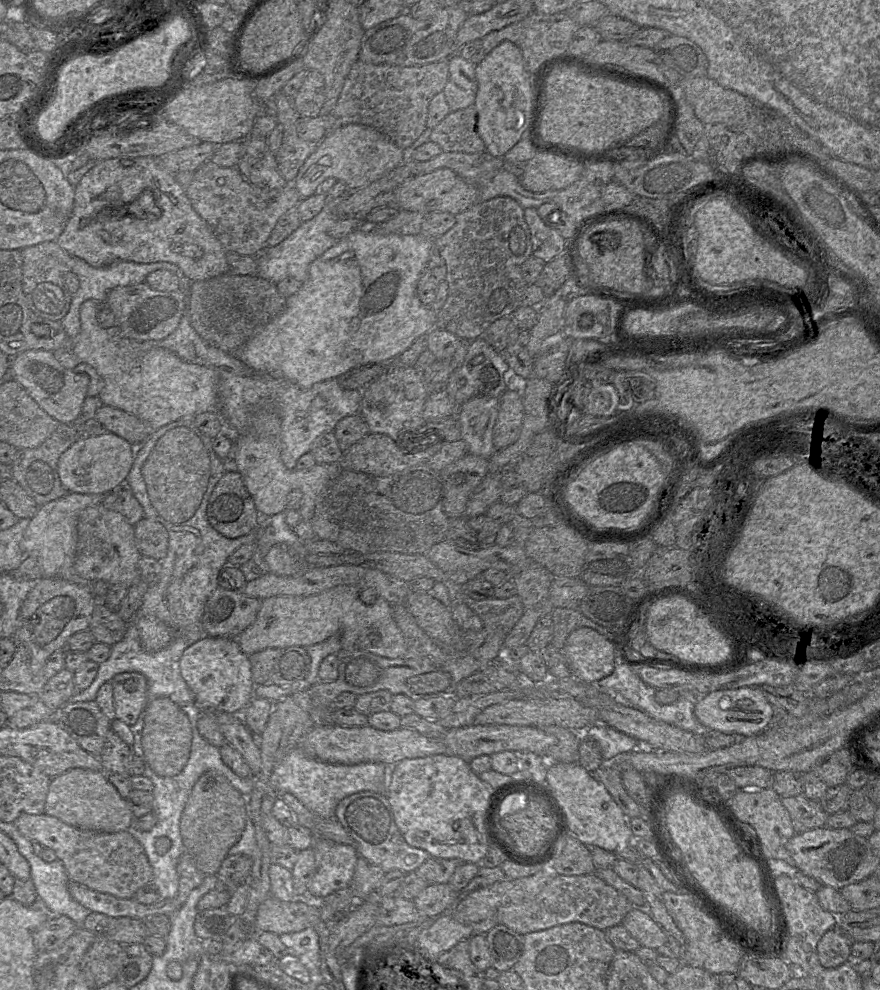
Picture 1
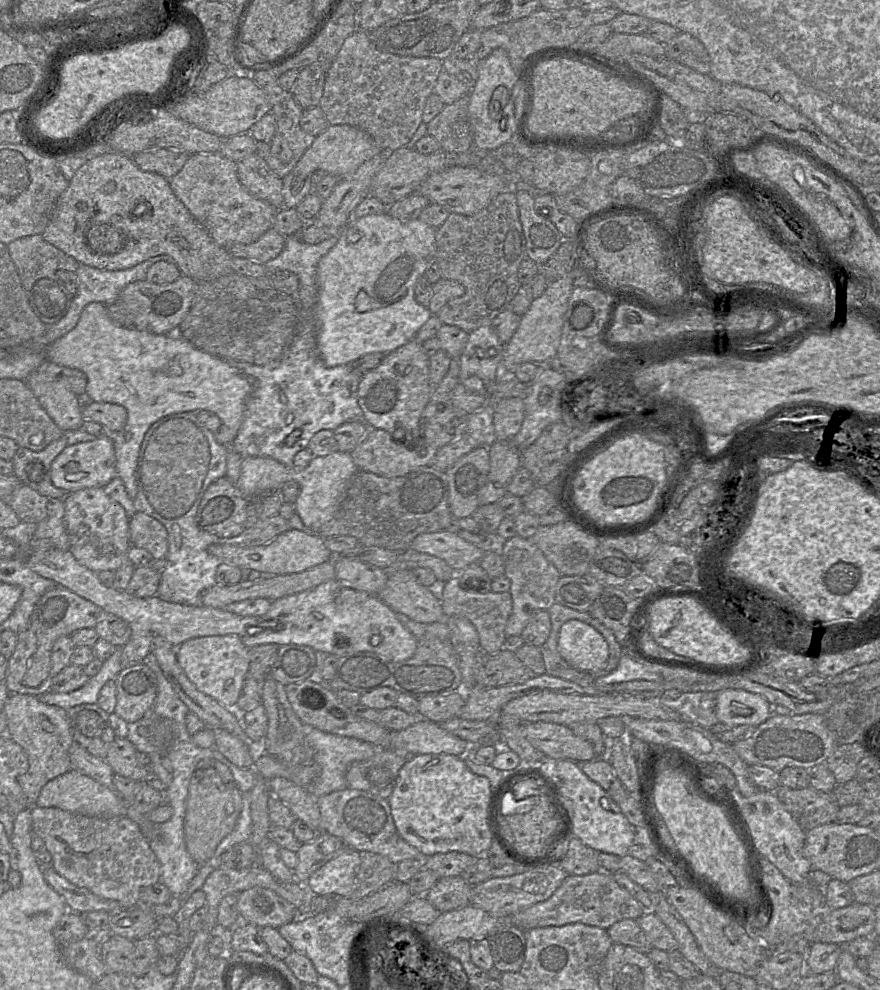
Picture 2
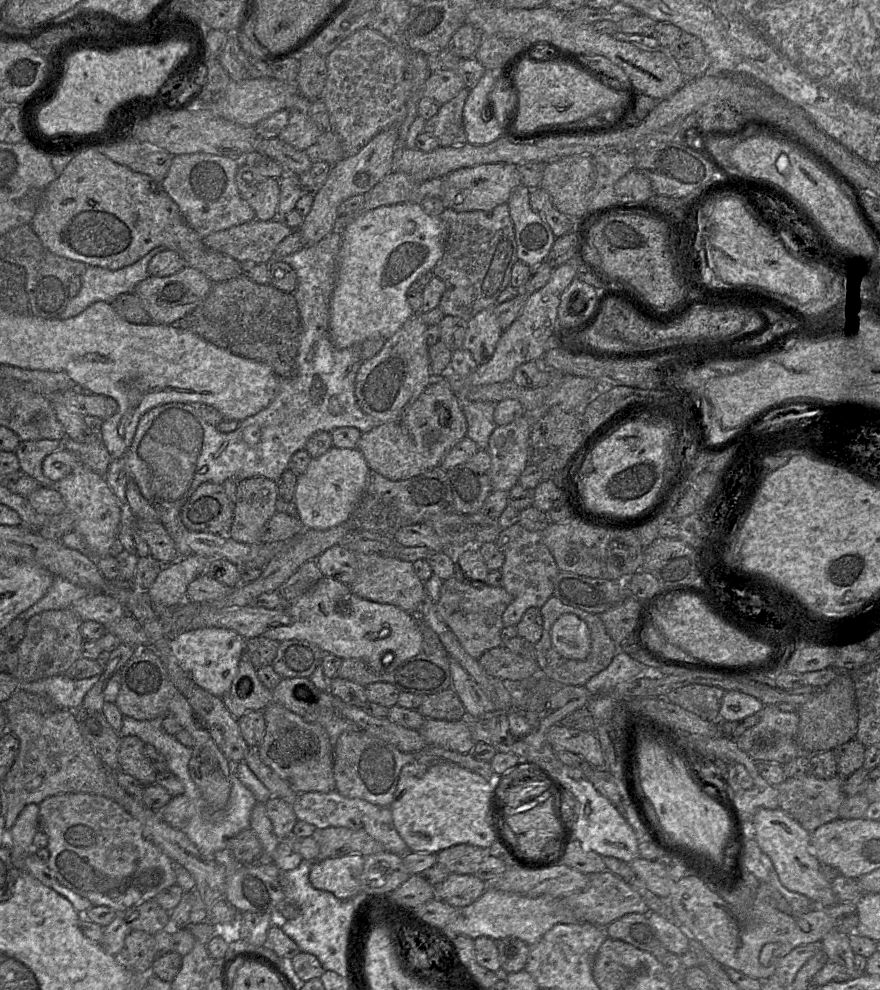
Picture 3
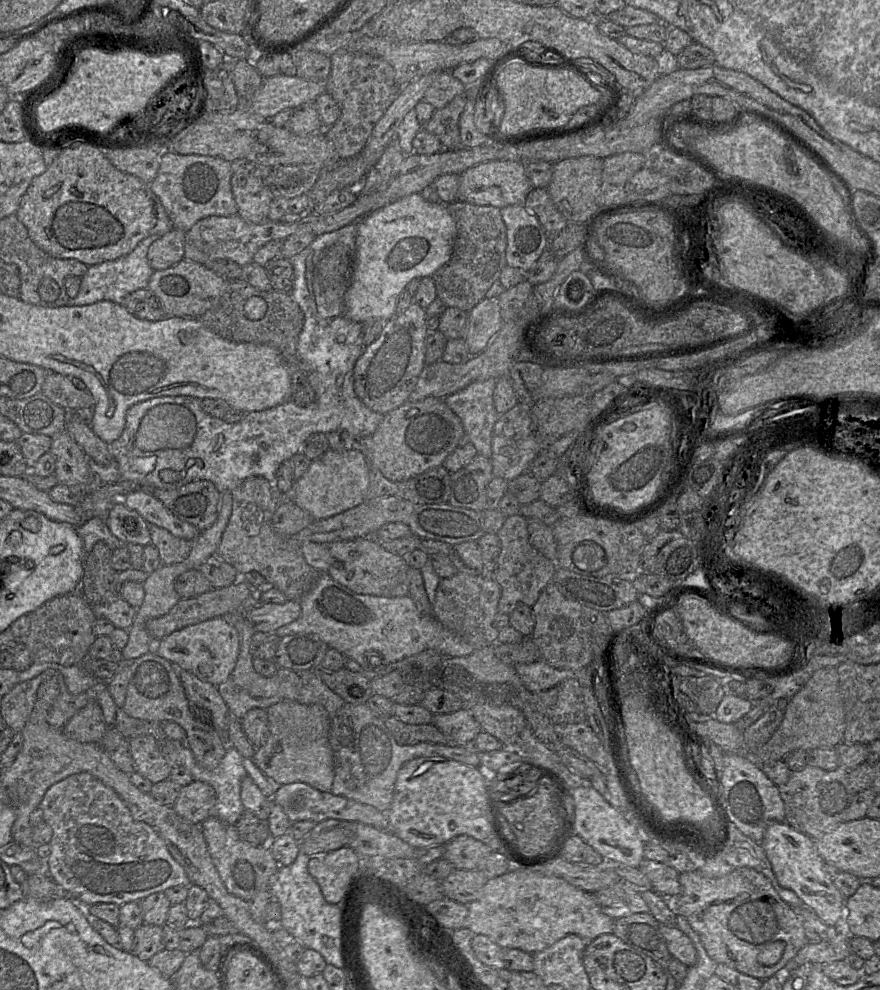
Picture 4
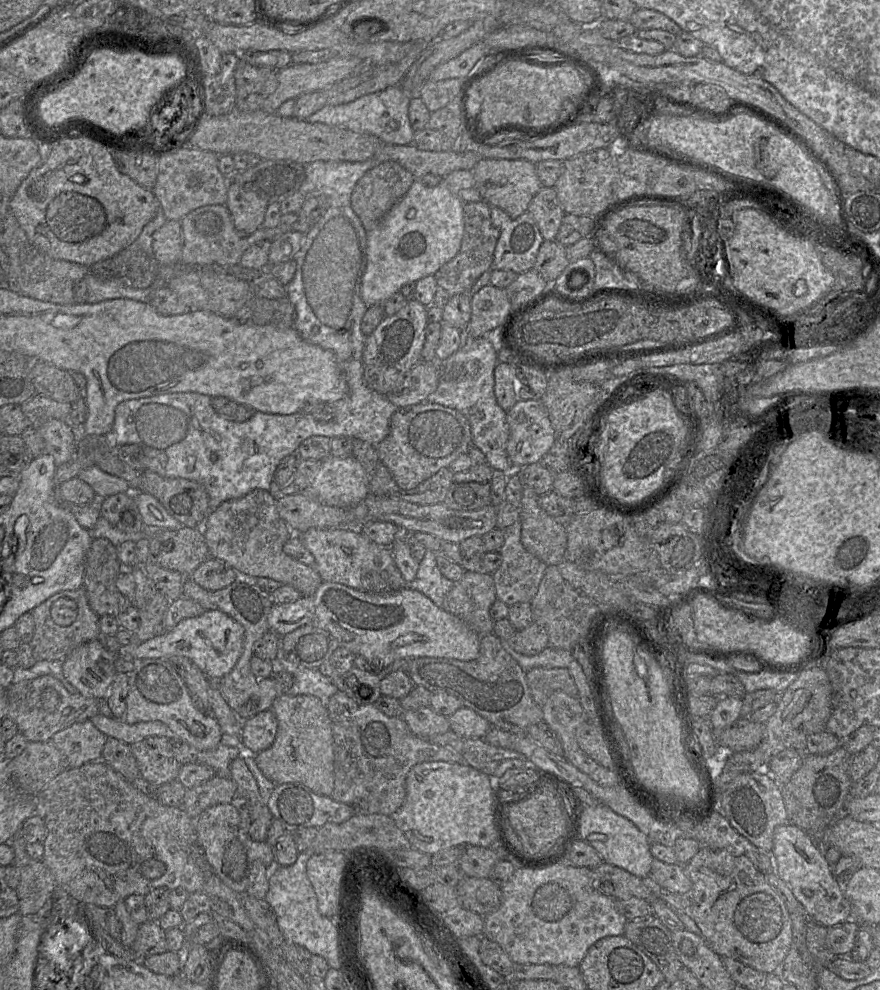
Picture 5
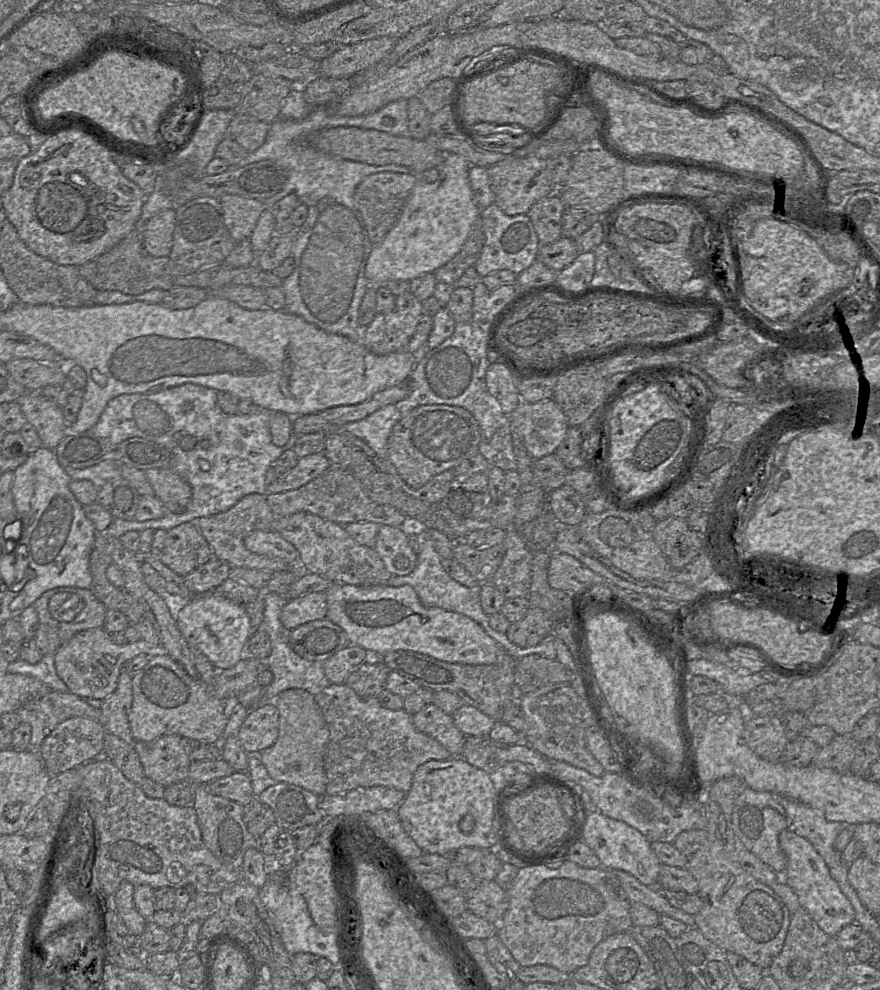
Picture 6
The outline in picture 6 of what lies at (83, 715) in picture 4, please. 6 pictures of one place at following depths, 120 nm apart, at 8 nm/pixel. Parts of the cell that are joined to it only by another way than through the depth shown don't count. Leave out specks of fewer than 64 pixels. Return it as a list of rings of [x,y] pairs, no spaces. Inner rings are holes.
[[[72,716],[59,723],[40,746],[40,756],[44,761],[49,775],[56,776],[101,757],[103,755],[103,744],[106,732],[98,720],[87,717]]]

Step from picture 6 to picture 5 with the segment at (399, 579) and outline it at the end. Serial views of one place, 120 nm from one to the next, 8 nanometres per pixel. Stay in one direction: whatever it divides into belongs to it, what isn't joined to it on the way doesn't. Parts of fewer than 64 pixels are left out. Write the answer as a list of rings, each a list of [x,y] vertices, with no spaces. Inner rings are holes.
[[[427,549],[424,558],[419,563],[415,579],[406,583],[406,588],[418,590],[442,608],[445,597],[453,588],[454,582],[442,575],[436,556],[436,552]],[[501,640],[501,644],[504,649],[518,662],[525,672],[535,667],[568,668],[569,664],[574,659],[571,651],[554,648],[551,646],[546,647],[536,655],[527,656],[516,652],[508,644],[507,640]]]

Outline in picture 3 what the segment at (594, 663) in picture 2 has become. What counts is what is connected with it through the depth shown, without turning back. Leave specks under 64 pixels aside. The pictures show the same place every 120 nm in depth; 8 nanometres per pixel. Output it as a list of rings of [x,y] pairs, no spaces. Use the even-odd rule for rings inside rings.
[[[561,615],[550,630],[552,646],[567,659],[583,660],[590,652],[589,629],[575,615]]]

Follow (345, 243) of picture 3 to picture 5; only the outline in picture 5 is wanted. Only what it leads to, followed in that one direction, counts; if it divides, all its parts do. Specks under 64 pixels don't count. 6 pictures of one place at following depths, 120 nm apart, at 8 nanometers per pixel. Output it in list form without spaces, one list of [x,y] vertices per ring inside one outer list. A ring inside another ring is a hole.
[[[416,179],[408,192],[385,215],[372,231],[367,232],[366,267],[361,272],[360,295],[366,306],[381,304],[406,283],[433,275],[459,252],[464,235],[464,203],[454,196],[442,180],[434,187],[425,186]]]

